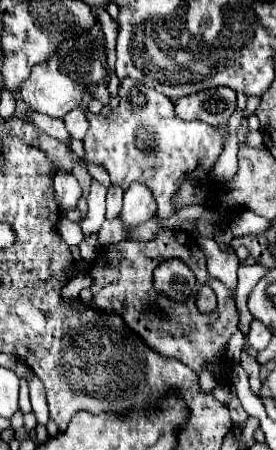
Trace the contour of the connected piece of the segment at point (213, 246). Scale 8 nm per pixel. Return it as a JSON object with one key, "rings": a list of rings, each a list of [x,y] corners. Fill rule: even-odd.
{"rings":[[[199,237],[197,241],[199,241],[199,245],[201,245],[201,249],[207,257],[209,275],[217,277],[231,291],[235,291],[235,287],[237,287],[237,267],[239,267],[239,259],[235,255],[235,249],[229,247],[227,251],[223,251],[213,239],[207,239],[207,237]]]}

